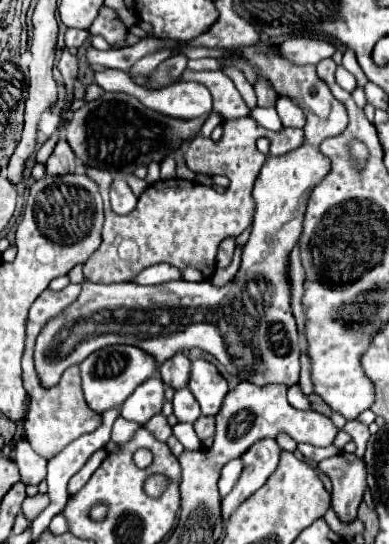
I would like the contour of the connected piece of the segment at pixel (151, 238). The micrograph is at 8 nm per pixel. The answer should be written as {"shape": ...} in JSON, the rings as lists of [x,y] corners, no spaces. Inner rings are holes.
{"shape":[[[237,118],[227,120],[223,138],[213,142],[211,138],[197,136],[189,150],[185,152],[185,162],[193,172],[203,172],[209,176],[223,174],[231,178],[231,184],[225,194],[213,192],[213,188],[187,182],[181,178],[159,180],[155,186],[149,186],[135,210],[127,216],[119,216],[111,210],[109,191],[111,176],[109,172],[87,168],[87,174],[97,182],[105,204],[105,224],[103,224],[103,242],[85,262],[83,272],[87,280],[97,284],[113,284],[113,282],[131,282],[143,268],[167,262],[185,272],[185,280],[201,282],[209,280],[215,272],[215,254],[217,246],[227,236],[239,236],[253,220],[251,212],[251,188],[253,182],[265,162],[265,154],[257,150],[259,138],[269,138],[271,148],[269,154],[287,154],[303,142],[303,129],[283,128],[279,132],[267,130],[253,118]],[[131,248],[137,250],[131,254]]]}

